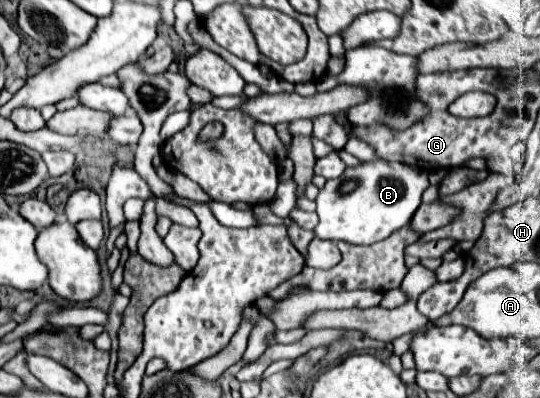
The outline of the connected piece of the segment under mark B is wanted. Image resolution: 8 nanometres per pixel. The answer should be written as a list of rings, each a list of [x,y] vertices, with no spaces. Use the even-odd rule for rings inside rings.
[[[362,162],[348,166],[336,180],[328,180],[316,198],[316,212],[320,224],[314,234],[326,240],[344,240],[350,244],[376,244],[386,240],[392,232],[410,224],[420,196],[428,188],[428,178],[416,166],[402,162]]]

